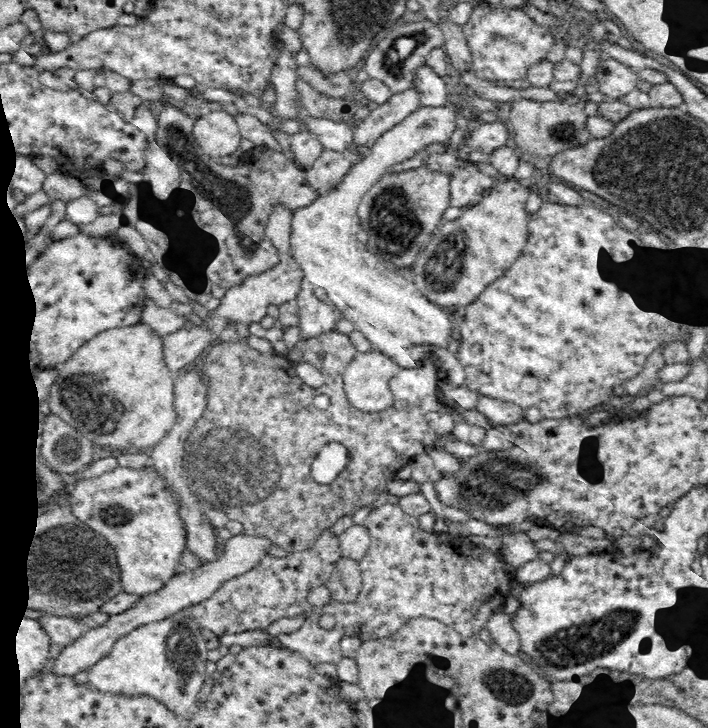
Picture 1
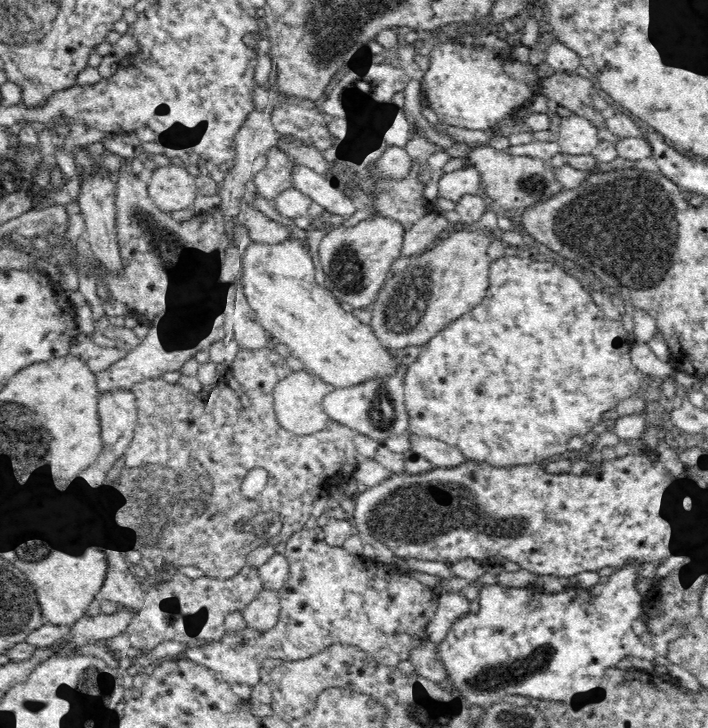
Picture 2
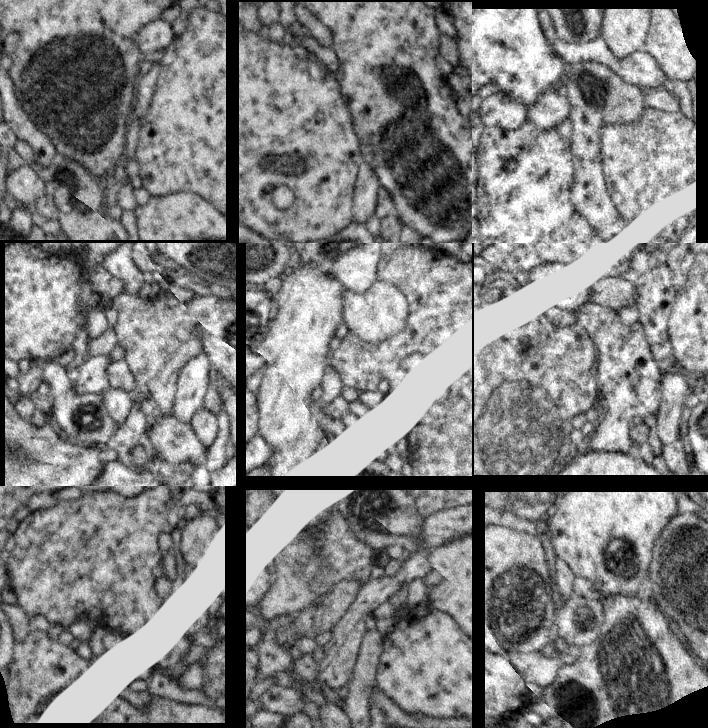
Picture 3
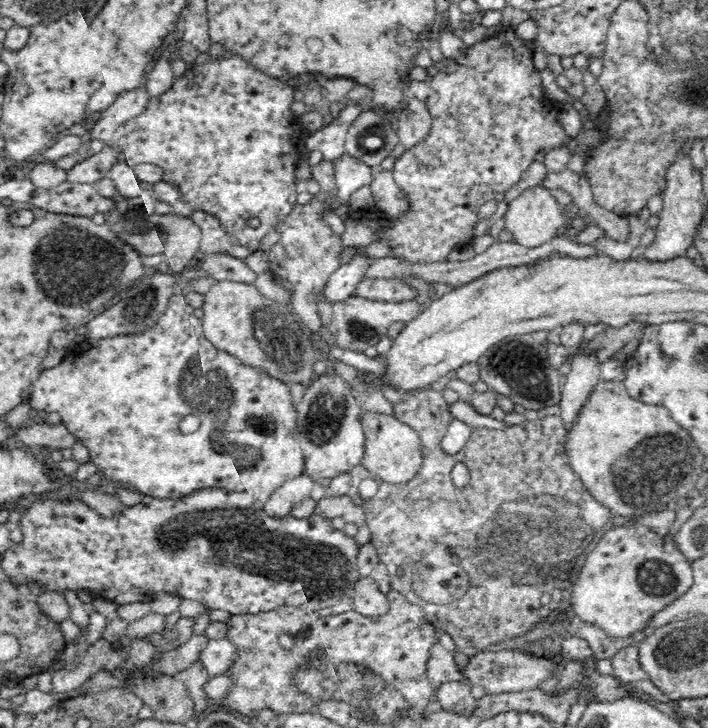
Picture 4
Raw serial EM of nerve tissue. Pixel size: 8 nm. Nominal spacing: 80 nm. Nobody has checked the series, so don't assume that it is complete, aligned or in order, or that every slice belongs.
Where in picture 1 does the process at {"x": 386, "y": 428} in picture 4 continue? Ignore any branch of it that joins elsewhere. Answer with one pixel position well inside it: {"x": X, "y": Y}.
{"x": 367, "y": 380}

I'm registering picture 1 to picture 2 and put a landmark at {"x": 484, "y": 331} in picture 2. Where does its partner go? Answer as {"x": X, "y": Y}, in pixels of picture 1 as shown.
{"x": 530, "y": 283}

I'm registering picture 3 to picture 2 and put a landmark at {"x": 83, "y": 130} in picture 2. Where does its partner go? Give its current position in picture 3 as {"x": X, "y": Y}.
{"x": 205, "y": 672}

